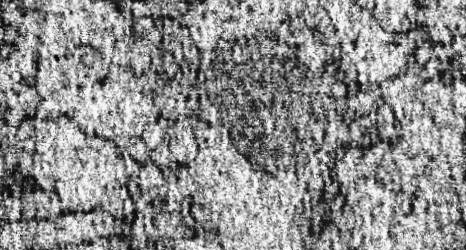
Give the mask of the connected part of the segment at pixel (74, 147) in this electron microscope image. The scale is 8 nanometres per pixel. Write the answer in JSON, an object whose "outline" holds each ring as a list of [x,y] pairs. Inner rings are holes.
{"outline":[[[66,114],[48,118],[24,116],[16,128],[16,154],[20,166],[42,188],[54,190],[68,212],[96,210],[100,198],[110,190],[126,186],[134,170],[134,158],[124,148],[108,140],[108,136],[84,132],[84,128]]]}

